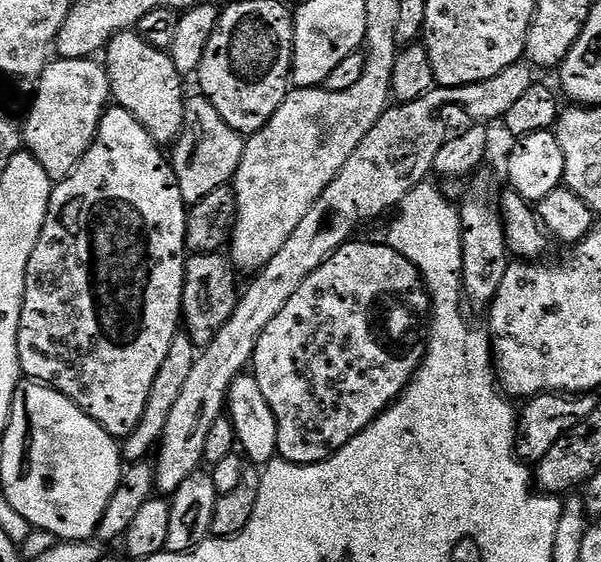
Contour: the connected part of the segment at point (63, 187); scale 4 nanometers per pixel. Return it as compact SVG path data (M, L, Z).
M114 104L108 105L101 116L101 124L99 125L99 137L95 139L95 143L89 148L89 152L85 152L85 156L75 166L75 171L68 176L63 182L54 183L51 191L51 199L49 200L49 208L45 216L45 224L41 228L41 236L37 240L37 248L33 248L33 256L29 256L29 268L25 272L25 296L23 297L23 307L21 308L21 320L19 321L19 331L17 332L17 352L19 353L19 369L28 379L44 383L53 387L57 392L61 392L69 400L73 400L73 404L77 404L77 408L81 408L81 412L85 412L93 420L97 420L97 424L101 424L101 428L105 428L105 432L109 432L116 440L124 440L129 437L138 422L141 420L142 413L145 412L146 401L149 400L150 389L153 387L153 380L156 379L157 372L160 371L161 364L165 361L165 356L169 353L169 346L173 343L175 334L181 330L181 315L183 313L183 267L185 265L185 251L187 250L187 212L188 203L183 201L181 196L181 188L177 184L177 176L173 172L168 155L163 154L164 147L153 140L153 136L149 136L149 132L141 124L137 124L137 118L125 112L125 108Z

